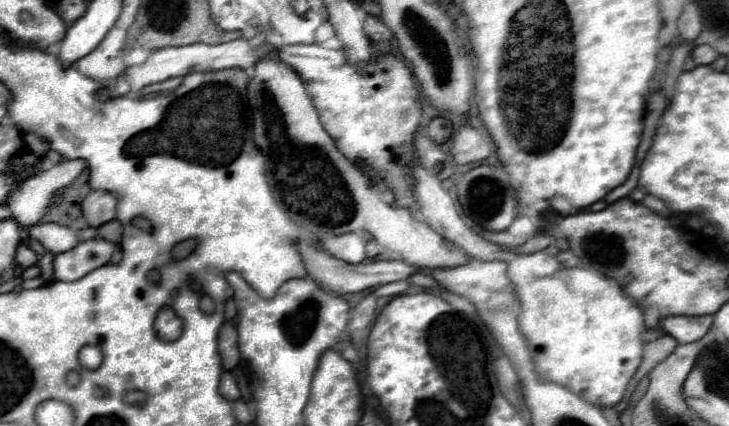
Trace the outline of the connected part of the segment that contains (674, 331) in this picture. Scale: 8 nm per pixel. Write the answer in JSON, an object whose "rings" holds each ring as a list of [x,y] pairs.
{"rings":[[[712,315],[702,317],[670,317],[662,323],[662,329],[672,335],[678,343],[694,343],[702,339],[712,325]]]}

